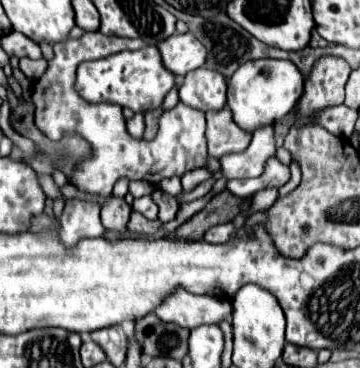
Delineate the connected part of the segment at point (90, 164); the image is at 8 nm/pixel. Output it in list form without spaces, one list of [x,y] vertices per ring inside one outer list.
[[[85,32],[77,40],[69,38],[55,44],[55,58],[49,62],[47,72],[37,82],[37,88],[33,92],[35,126],[49,140],[61,140],[65,132],[79,132],[91,144],[91,154],[77,166],[77,176],[81,176],[77,190],[81,192],[107,198],[111,196],[111,190],[121,176],[127,176],[129,180],[145,180],[157,186],[163,178],[183,176],[189,170],[207,166],[205,114],[201,110],[179,102],[175,108],[163,112],[171,116],[161,116],[157,136],[151,142],[145,142],[129,136],[125,130],[125,118],[121,116],[121,108],[117,104],[91,104],[77,94],[75,72],[81,62],[99,60],[123,50],[139,50],[141,46],[143,40],[139,38],[131,40],[119,36],[103,36],[101,32]]]

